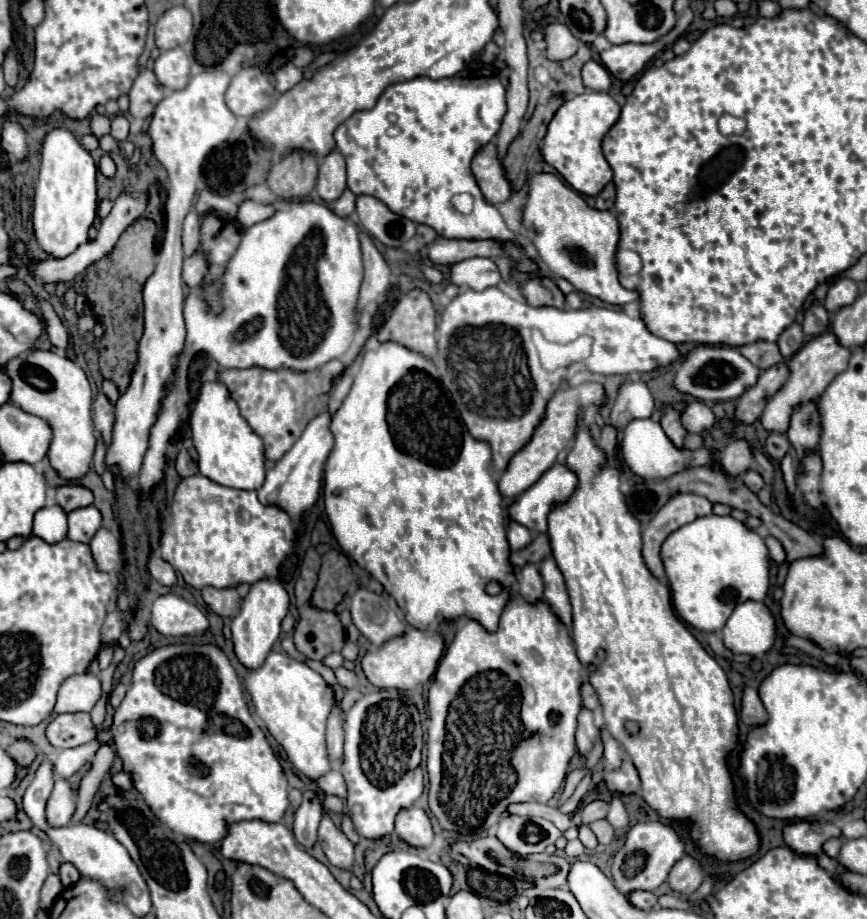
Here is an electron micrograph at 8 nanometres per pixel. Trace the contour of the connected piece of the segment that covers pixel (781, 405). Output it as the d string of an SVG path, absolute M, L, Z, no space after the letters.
M827 332L827 334L821 334L813 340L809 340L797 354L793 354L789 358L789 362L787 362L787 366L789 366L787 384L783 384L783 388L779 388L779 392L775 392L775 396L771 396L771 400L767 400L767 406L761 414L763 428L767 432L779 432L779 434L787 432L793 408L819 398L823 394L823 390L831 384L831 380L839 372L843 372L843 368L847 368L849 356L851 356L851 350L839 346L833 332Z

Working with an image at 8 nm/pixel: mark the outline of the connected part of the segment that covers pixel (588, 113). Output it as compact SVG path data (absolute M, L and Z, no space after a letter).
M583 92L563 102L547 128L541 148L545 162L549 162L567 180L567 184L585 196L597 196L613 178L613 170L603 156L601 142L619 120L619 114L621 106L607 92Z

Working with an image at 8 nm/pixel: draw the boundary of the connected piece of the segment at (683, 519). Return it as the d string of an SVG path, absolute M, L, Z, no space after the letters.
M679 494L679 496L671 498L653 516L653 520L643 530L643 560L655 578L659 578L659 580L667 578L661 556L659 556L659 550L661 550L661 544L665 542L665 538L671 532L675 532L677 528L681 528L683 524L689 524L701 516L709 516L711 508L713 508L713 504L703 496Z

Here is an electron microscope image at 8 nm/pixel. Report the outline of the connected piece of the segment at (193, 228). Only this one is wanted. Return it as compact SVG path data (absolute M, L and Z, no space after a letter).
M191 210L185 218L185 224L183 224L183 254L185 256L191 256L197 252L197 248L201 246L199 244L199 218L197 218L197 212Z

